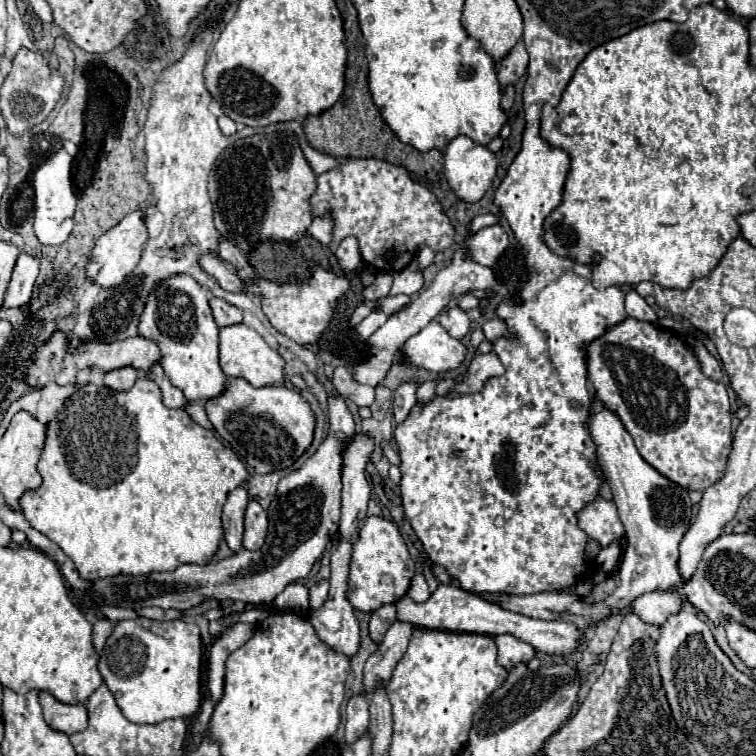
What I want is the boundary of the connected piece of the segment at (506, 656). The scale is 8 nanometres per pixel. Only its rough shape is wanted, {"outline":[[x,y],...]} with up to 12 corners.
{"outline":[[495,636],[499,664],[511,670],[535,658],[535,648],[515,636]]}

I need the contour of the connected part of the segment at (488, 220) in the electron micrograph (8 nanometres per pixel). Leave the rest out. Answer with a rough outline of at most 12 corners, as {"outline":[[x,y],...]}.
{"outline":[[481,214],[471,222],[471,232],[499,222],[497,214]]}

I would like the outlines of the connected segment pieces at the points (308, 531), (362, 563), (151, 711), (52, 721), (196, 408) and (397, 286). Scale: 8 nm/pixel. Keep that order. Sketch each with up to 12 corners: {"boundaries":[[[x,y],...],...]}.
{"boundaries":[[[355,422],[329,434],[269,506],[261,550],[93,582],[85,606],[271,604],[309,574],[341,520]],[[391,520],[353,542],[349,604],[375,612],[407,594],[415,562]],[[121,620],[99,672],[127,720],[202,701],[195,624]],[[39,692],[47,724],[69,736],[87,728],[83,704]],[[191,402],[187,414],[203,428],[213,428],[203,402]],[[397,272],[395,294],[415,294],[423,288],[423,272]]]}

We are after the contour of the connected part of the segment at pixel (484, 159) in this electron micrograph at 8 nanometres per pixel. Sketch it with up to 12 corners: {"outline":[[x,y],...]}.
{"outline":[[467,136],[445,148],[443,174],[463,202],[491,188],[497,158]]}

